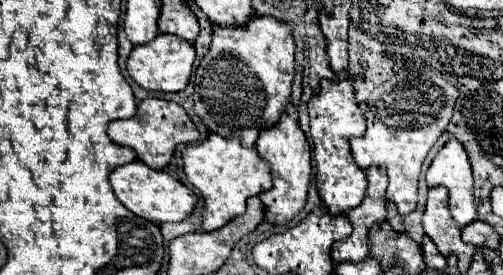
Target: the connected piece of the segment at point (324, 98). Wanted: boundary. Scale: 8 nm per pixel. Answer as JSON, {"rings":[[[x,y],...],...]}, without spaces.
{"rings":[[[321,79],[321,89],[317,95],[311,97],[307,103],[309,117],[311,117],[311,139],[313,139],[313,153],[317,165],[317,193],[331,215],[347,213],[351,207],[357,207],[363,201],[367,179],[365,173],[353,163],[349,151],[349,139],[359,137],[365,131],[365,117],[355,103],[355,91],[349,79],[343,81],[329,81]]]}

